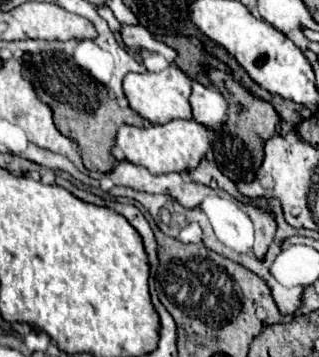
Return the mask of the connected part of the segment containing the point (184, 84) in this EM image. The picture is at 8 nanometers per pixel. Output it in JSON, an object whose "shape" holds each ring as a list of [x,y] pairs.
{"shape":[[[169,65],[159,73],[129,73],[123,79],[123,91],[129,107],[153,125],[165,125],[173,119],[193,119],[189,105],[191,79],[177,65]]]}

